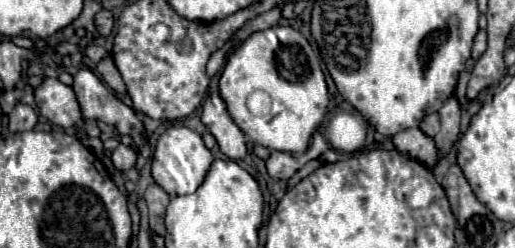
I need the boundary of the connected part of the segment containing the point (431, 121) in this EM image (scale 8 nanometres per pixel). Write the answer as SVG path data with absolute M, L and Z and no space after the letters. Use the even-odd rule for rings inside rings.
M432 113L432 115L428 115L426 119L422 119L420 129L422 129L426 135L436 135L438 129L440 129L440 117L438 117L438 113Z

